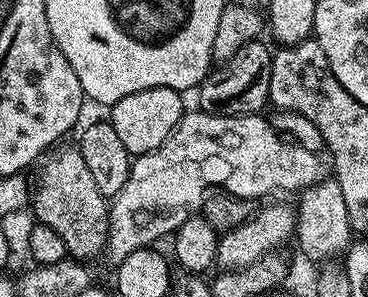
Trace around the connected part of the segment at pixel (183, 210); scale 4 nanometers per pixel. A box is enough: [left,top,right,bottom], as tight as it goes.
[105,109,327,265]

